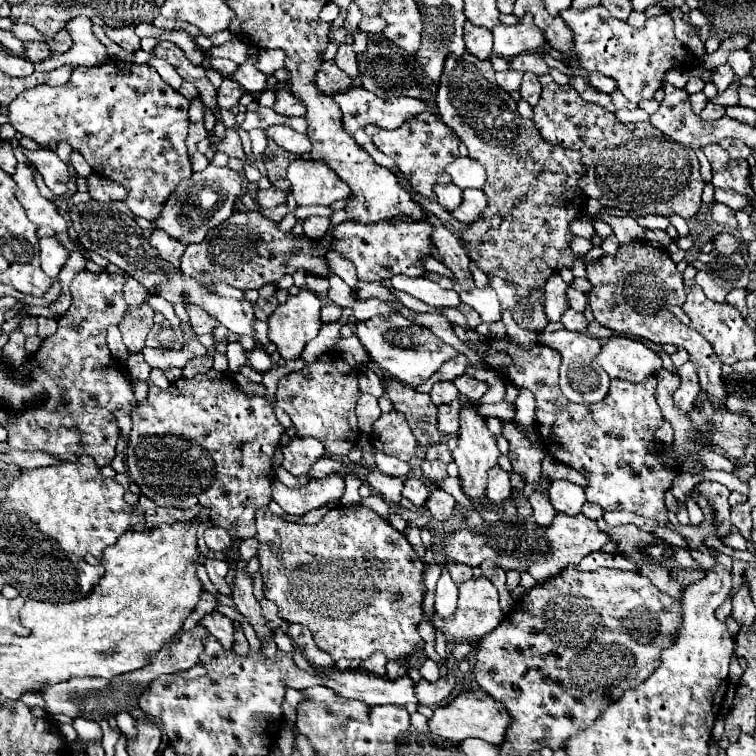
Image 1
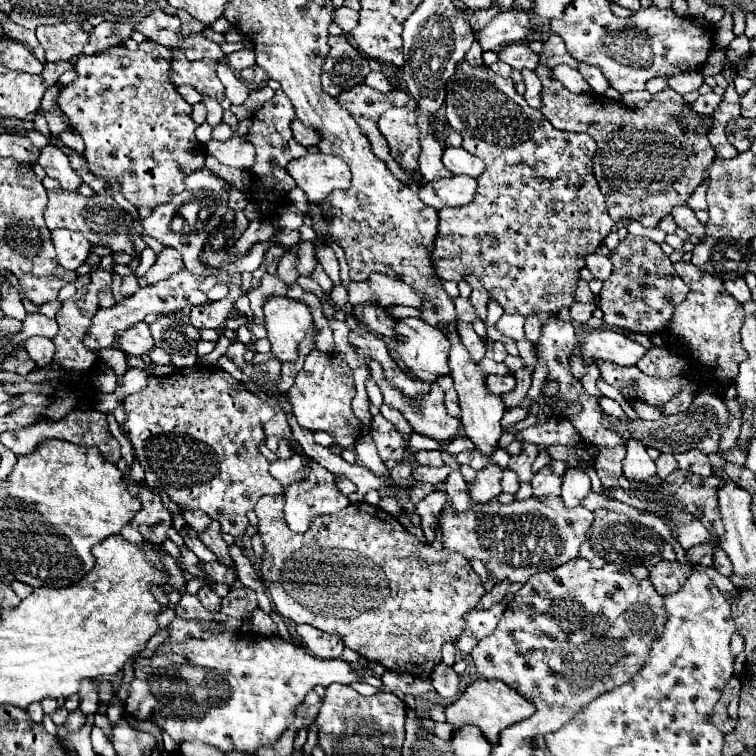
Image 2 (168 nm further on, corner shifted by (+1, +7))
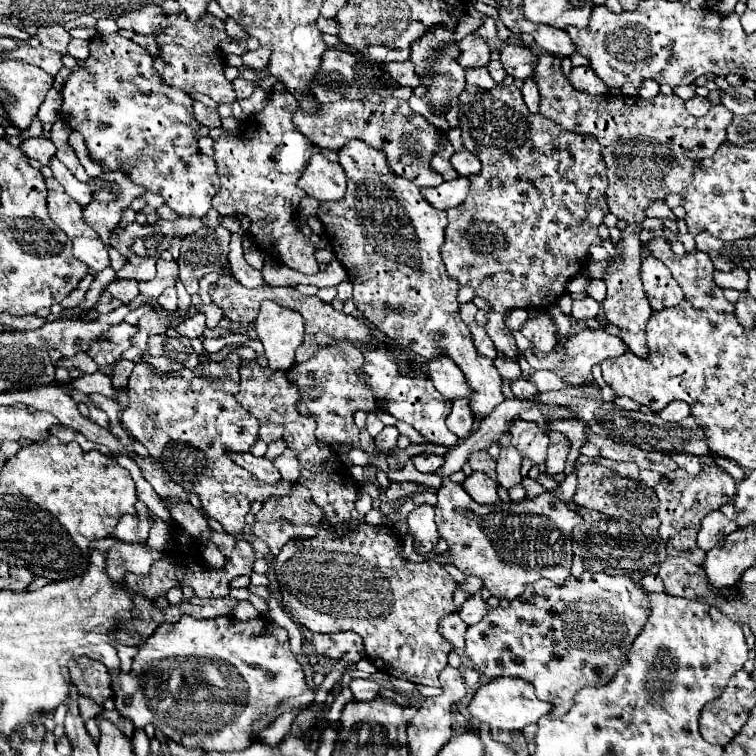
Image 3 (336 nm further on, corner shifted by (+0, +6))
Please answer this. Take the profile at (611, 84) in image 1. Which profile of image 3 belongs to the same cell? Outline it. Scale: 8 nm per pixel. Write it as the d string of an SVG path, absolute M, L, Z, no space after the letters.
M572 67L568 81L574 89L584 91L588 95L606 95L608 93L608 87L602 83L602 79L598 79L598 75L590 67Z

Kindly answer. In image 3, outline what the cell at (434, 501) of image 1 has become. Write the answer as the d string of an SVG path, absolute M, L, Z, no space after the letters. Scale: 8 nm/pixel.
M420 505L408 515L408 533L414 541L414 551L418 555L428 555L440 541L438 529L434 523L434 507Z

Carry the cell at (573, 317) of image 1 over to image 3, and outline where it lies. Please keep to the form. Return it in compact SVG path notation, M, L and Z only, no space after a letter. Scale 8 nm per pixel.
M584 297L584 299L578 299L574 301L574 309L572 309L572 317L574 319L590 319L590 317L596 317L600 311L600 305L592 299L592 297Z

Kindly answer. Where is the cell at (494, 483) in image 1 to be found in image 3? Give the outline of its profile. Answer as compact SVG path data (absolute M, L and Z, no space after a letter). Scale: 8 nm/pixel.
M472 473L470 477L466 477L462 487L480 505L488 505L488 503L496 503L498 501L496 483L488 475L484 475L484 473Z

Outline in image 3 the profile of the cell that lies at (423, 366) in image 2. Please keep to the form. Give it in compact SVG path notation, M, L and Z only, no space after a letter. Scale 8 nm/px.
M446 355L432 359L426 367L428 367L428 377L444 397L448 399L472 397L472 389L468 389L468 381L464 381L464 373Z

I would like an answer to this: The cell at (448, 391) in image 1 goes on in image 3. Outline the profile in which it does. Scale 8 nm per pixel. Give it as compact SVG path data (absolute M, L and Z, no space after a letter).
M454 399L452 401L452 413L448 415L446 425L460 439L466 439L472 433L474 417L472 417L472 409L468 409L466 399Z

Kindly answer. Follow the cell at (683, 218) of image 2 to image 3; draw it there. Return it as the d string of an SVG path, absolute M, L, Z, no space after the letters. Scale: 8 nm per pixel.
M656 201L656 203L652 203L652 205L648 207L646 217L658 217L658 219L672 219L672 221L676 221L674 213L670 211L670 207L668 207L664 201Z

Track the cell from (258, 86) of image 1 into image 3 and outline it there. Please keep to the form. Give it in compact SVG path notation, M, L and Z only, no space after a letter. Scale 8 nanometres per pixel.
M234 79L232 81L232 85L234 85L234 91L236 91L236 97L238 97L238 101L240 99L246 99L246 97L250 97L252 95L252 91L254 91L254 83L250 83L250 81L244 81L244 79Z

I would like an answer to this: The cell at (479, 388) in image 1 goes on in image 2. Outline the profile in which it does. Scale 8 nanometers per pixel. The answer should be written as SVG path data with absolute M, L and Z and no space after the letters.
M487 376L487 390L495 392L495 394L503 394L503 392L511 392L515 388L515 378L509 376Z

